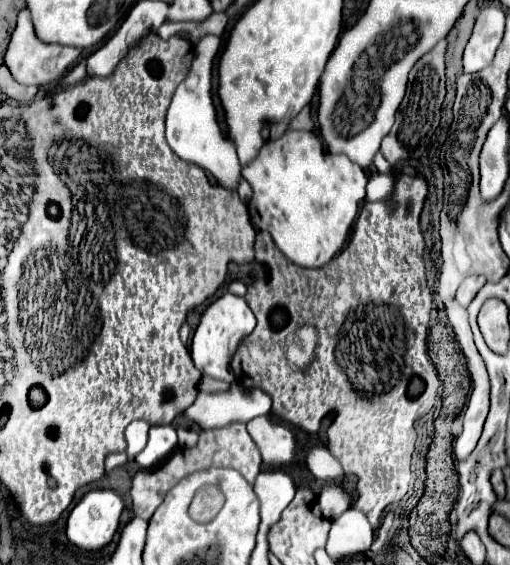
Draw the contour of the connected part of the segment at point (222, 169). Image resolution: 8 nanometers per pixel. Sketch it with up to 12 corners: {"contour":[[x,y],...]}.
{"contour":[[222,38],[197,43],[169,105],[175,155],[237,191],[241,165],[219,129],[211,69]]}

